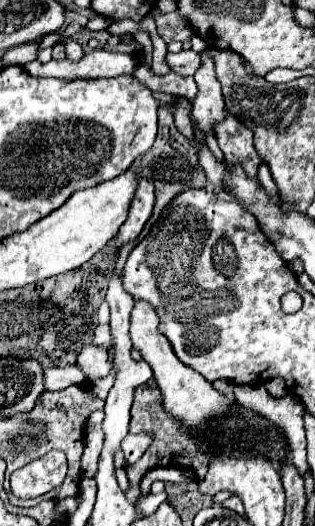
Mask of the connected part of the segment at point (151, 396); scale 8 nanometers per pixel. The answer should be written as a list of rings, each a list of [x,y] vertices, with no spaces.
[[[148,380],[148,384],[142,384],[140,388],[136,388],[134,392],[134,404],[132,404],[132,420],[130,420],[130,432],[154,432],[154,442],[150,444],[150,448],[146,450],[146,454],[132,466],[126,470],[130,488],[126,490],[126,500],[136,500],[140,496],[140,480],[142,476],[156,466],[176,466],[176,468],[190,468],[196,472],[198,480],[202,480],[208,472],[208,464],[210,458],[206,456],[206,450],[196,442],[196,438],[188,432],[188,428],[180,428],[178,420],[172,420],[172,416],[168,416],[164,412],[164,398],[162,392],[158,390],[158,384],[154,380]]]

